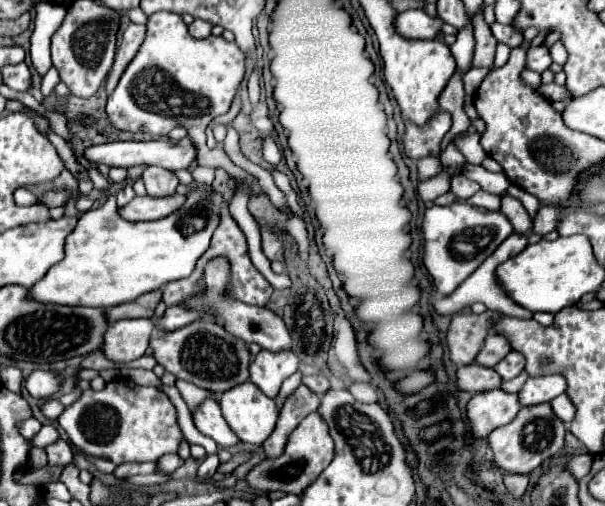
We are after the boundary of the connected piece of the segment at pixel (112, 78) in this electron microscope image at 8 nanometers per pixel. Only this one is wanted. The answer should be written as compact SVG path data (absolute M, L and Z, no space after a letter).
M129 24L123 30L121 42L117 48L117 56L115 56L115 64L113 64L109 78L107 78L107 92L111 92L117 86L119 74L123 74L123 66L127 66L127 62L131 62L131 58L135 56L135 50L139 50L139 46L143 42L143 34L145 34L143 24Z

